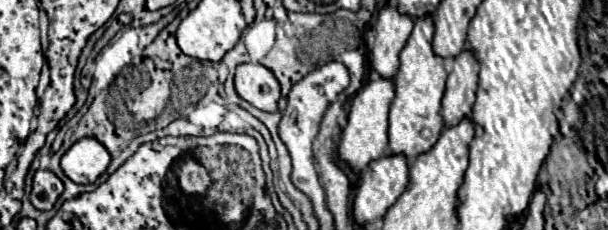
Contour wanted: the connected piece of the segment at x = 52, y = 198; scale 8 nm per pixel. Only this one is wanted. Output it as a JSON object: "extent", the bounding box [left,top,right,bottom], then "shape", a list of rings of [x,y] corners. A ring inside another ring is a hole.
{"extent":[30,169,64,209],"shape":[[[38,169],[34,175],[30,201],[36,209],[52,209],[58,197],[62,195],[62,191],[64,191],[64,183],[52,171]]]}

